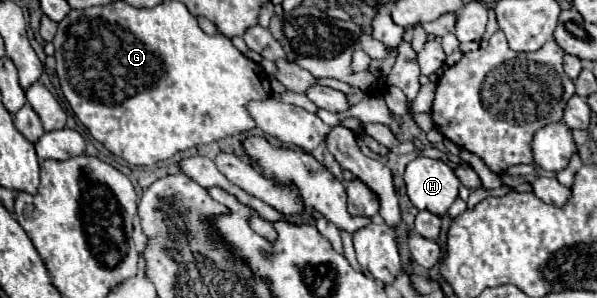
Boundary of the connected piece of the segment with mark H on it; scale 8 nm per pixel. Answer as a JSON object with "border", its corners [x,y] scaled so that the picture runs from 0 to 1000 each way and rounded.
{"border":[[[714,523],[693,530],[677,577],[683,664],[700,705],[717,705],[744,725],[757,678],[767,664],[771,604],[760,570],[737,537]]]}

